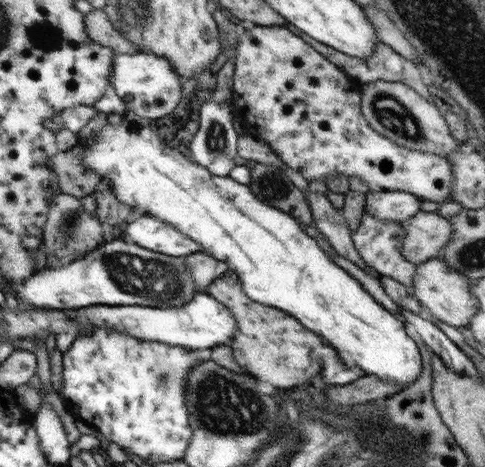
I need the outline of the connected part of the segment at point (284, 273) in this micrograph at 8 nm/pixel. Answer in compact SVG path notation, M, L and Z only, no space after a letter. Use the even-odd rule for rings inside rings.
M123 116L117 127L111 127L106 122L105 126L99 130L95 137L97 137L95 142L87 145L78 141L77 146L82 148L82 163L90 171L95 171L99 178L108 178L110 180L111 187L109 190L113 192L113 198L115 198L117 202L129 206L129 208L145 210L147 214L151 214L151 216L155 216L155 218L158 218L161 222L174 226L182 235L188 236L191 240L197 242L200 246L199 252L208 254L224 262L227 268L240 278L242 289L249 298L253 299L255 302L263 303L265 306L272 306L285 311L288 315L291 315L302 323L307 330L315 330L315 334L319 334L321 338L327 338L327 344L336 352L337 358L339 358L341 362L345 362L348 367L357 368L357 370L365 372L364 375L376 376L380 381L403 383L400 391L406 389L415 378L419 376L419 373L422 372L423 362L421 361L421 357L419 357L419 351L417 351L415 342L407 336L403 329L404 322L395 318L390 311L384 308L361 285L358 279L352 276L348 271L343 270L342 267L339 267L337 263L333 262L329 255L318 246L316 240L303 232L301 224L292 216L257 200L257 198L251 194L247 185L239 184L228 176L215 176L211 174L206 167L197 166L197 164L193 164L193 161L189 162L189 160L187 160L185 156L181 156L181 153L177 152L176 149L167 148L149 128L139 128L139 124L131 124L129 120L123 120Z

